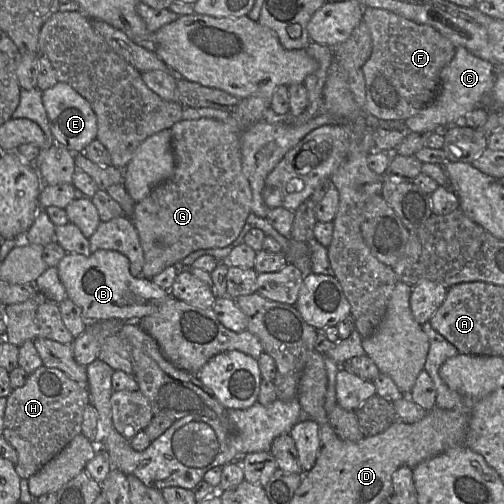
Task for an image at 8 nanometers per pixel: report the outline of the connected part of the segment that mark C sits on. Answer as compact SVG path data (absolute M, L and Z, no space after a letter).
M463 46L456 47L453 59L440 73L439 91L435 99L416 115L404 121L407 131L424 134L453 125L475 109L485 109L489 112L500 110L499 107L494 107L494 100L490 98L494 81L493 64L475 56Z

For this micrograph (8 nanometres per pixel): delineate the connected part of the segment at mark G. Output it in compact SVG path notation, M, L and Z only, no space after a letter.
M260 97L240 99L227 120L201 118L180 120L171 128L171 144L175 158L172 175L153 188L151 193L134 206L134 223L144 253L143 275L152 279L170 266L181 264L190 253L201 249L223 248L231 245L240 235L252 212L252 191L242 170L240 138L249 126L261 122L283 121L287 115L276 115Z

